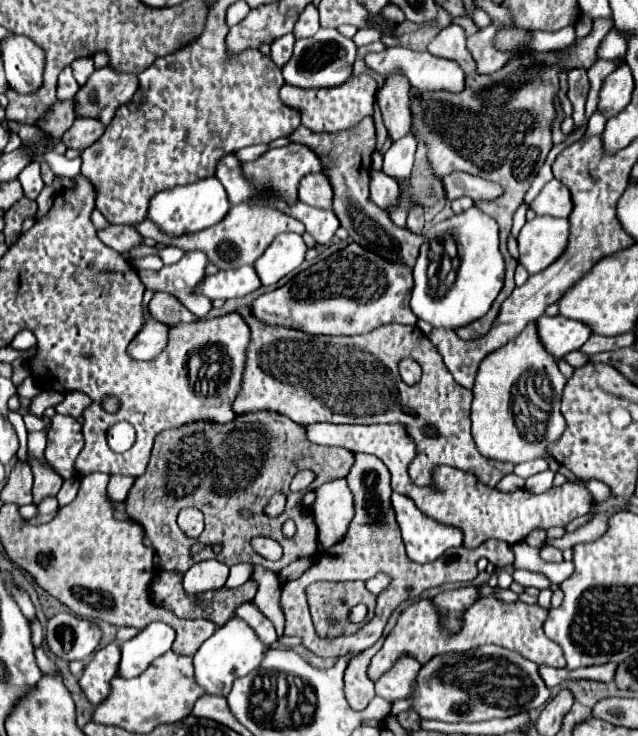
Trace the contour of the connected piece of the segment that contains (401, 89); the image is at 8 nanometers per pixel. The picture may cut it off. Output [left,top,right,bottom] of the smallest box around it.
[377,76,411,142]

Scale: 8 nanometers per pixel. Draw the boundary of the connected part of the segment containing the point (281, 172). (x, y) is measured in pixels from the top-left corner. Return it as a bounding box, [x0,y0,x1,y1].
[243,144,321,202]

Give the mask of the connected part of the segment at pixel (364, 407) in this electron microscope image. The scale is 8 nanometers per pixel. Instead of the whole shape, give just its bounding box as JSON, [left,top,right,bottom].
[233,308,513,488]

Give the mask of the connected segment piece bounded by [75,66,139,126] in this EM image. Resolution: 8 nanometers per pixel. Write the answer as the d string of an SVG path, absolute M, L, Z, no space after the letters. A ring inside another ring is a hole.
M113 68L95 70L83 88L75 94L77 116L91 116L101 120L105 126L111 122L115 110L129 102L137 90L137 78L113 72Z

